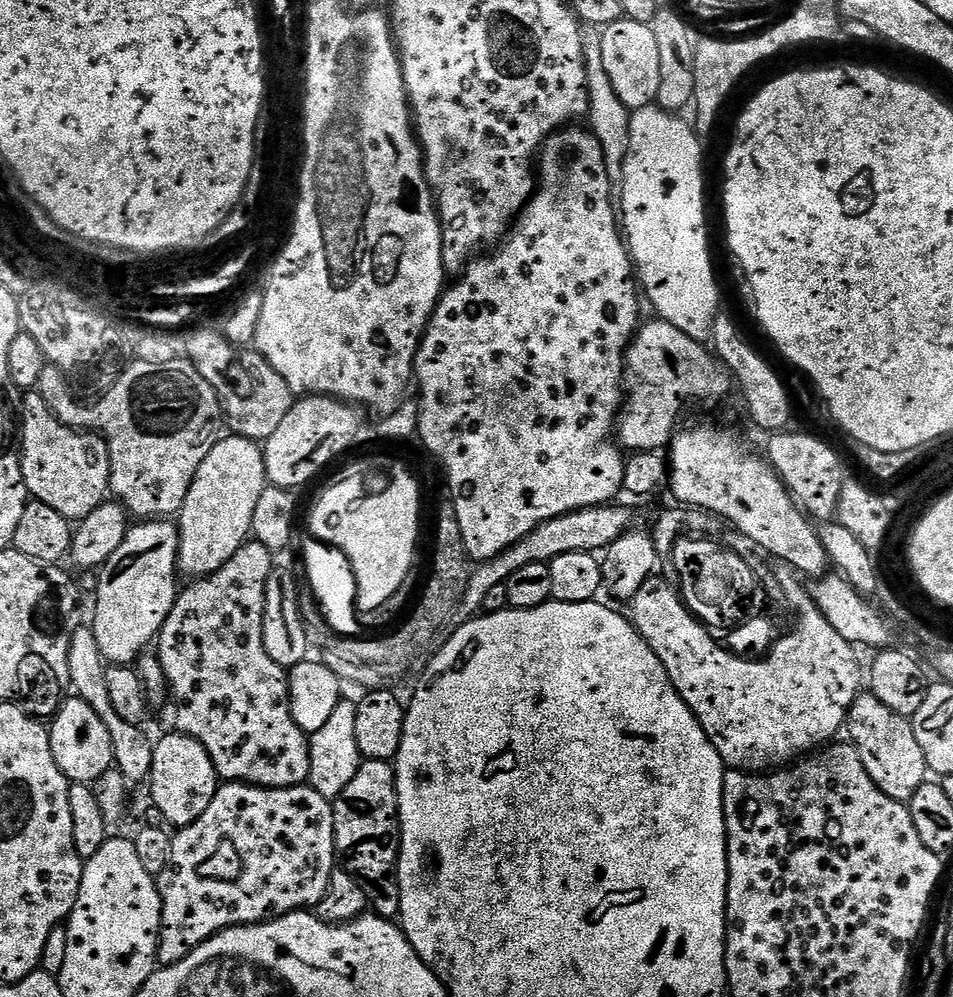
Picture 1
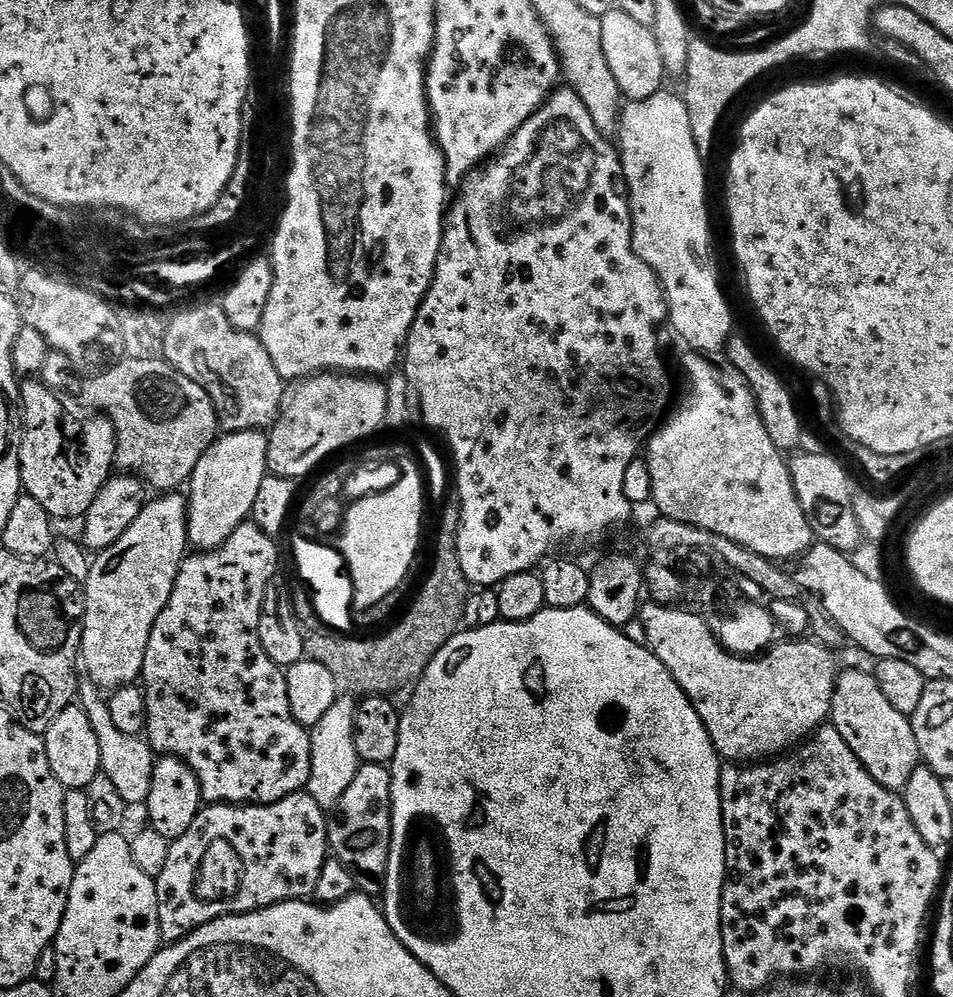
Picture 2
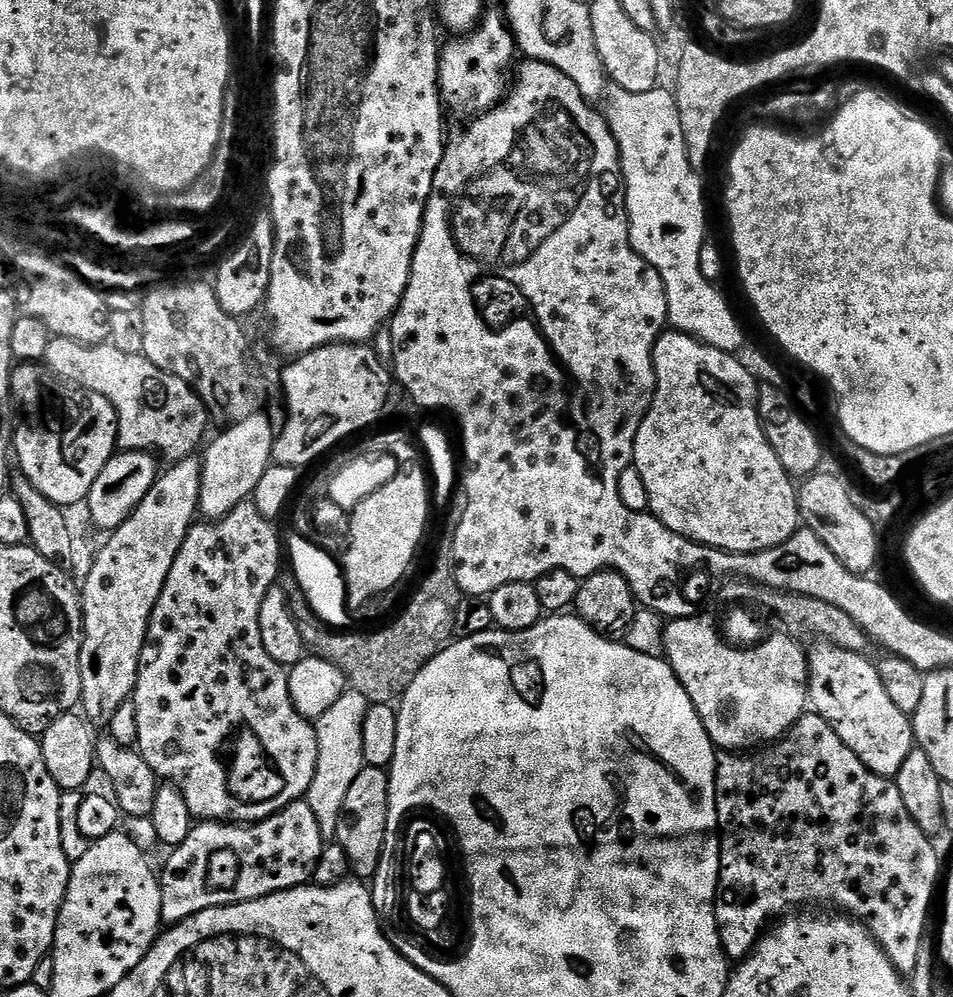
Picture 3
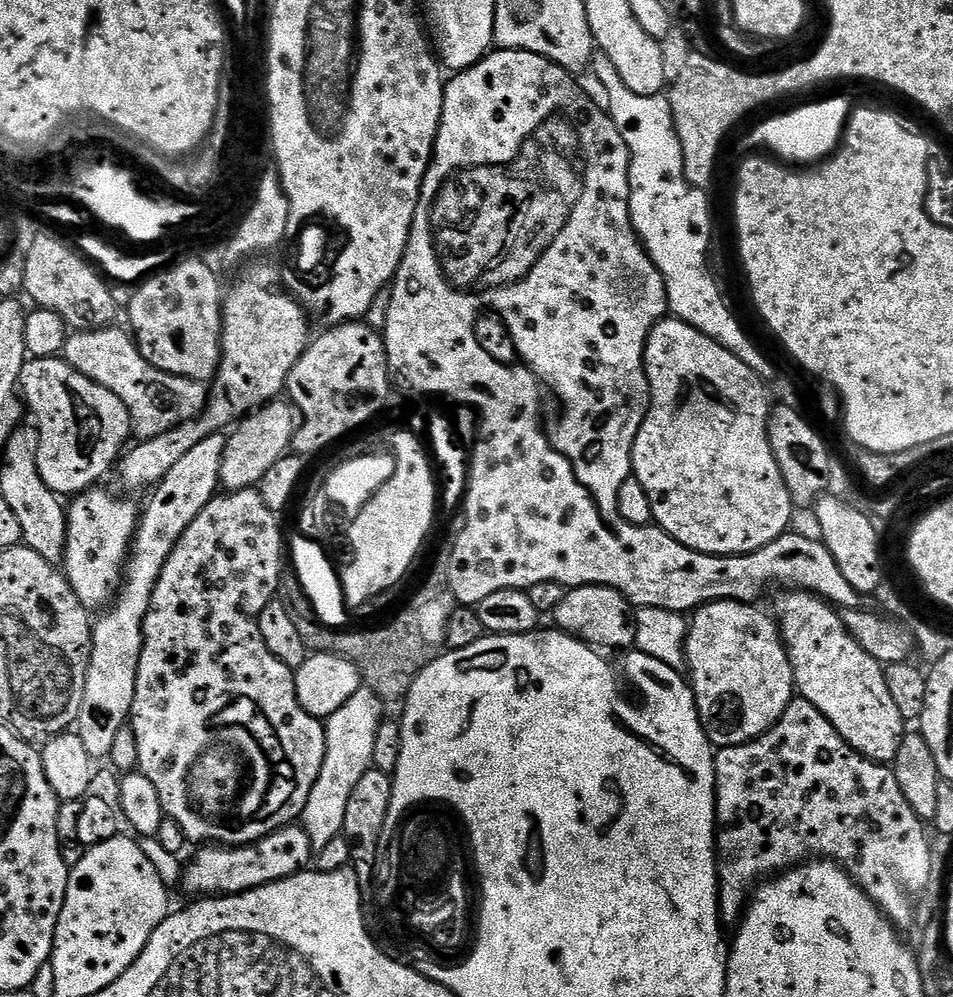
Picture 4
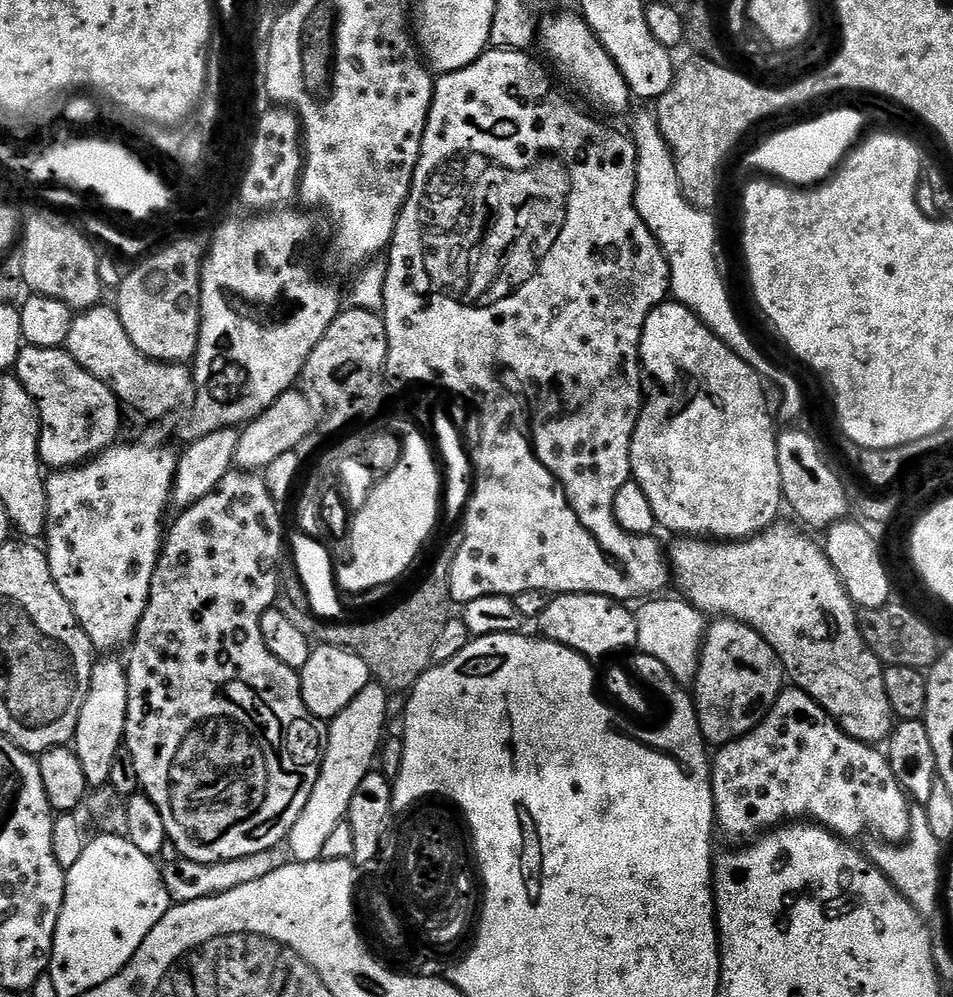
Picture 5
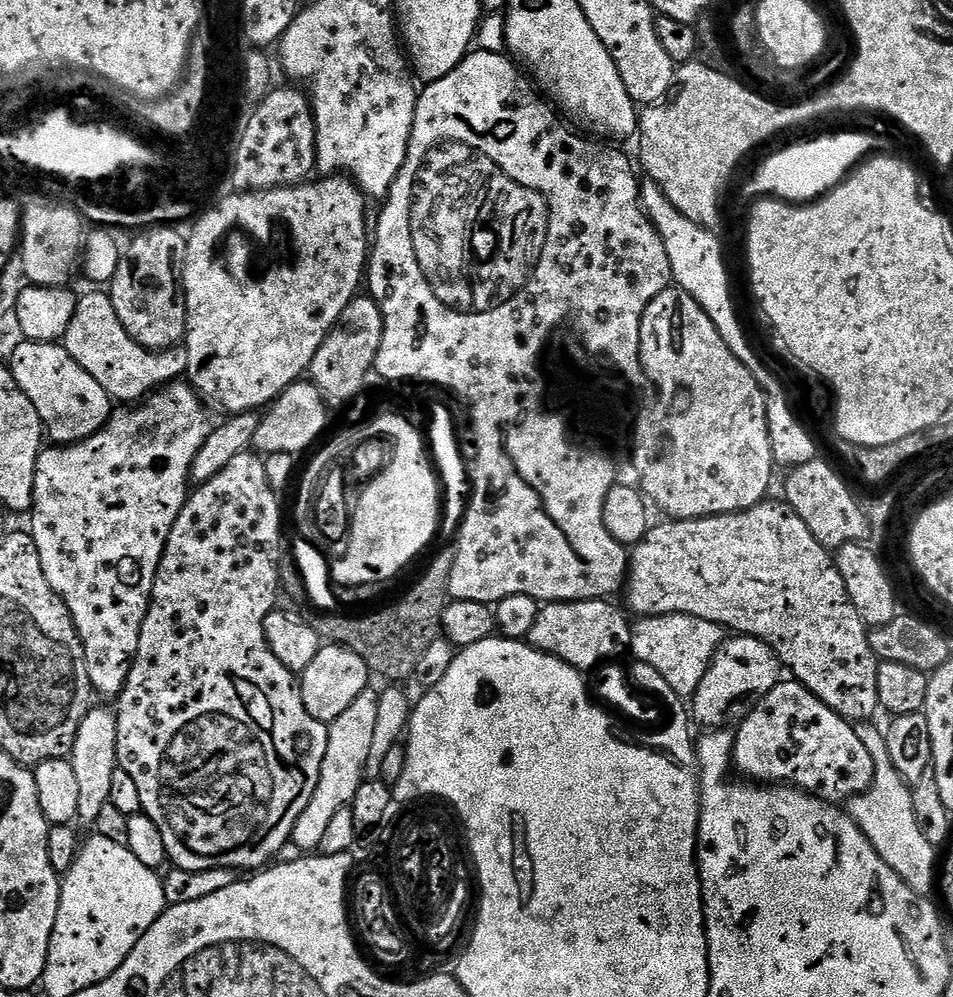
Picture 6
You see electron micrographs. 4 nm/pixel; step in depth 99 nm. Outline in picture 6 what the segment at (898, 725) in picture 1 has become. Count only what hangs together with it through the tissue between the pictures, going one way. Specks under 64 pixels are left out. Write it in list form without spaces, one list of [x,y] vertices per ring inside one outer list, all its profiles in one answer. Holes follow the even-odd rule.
[[[765,502],[756,504],[753,508],[748,508],[744,512],[731,512],[721,516],[703,516],[697,520],[673,520],[671,518],[663,521],[665,524],[649,527],[648,533],[640,539],[640,543],[635,545],[630,552],[630,563],[628,575],[626,577],[626,593],[628,592],[627,611],[633,617],[652,617],[666,615],[690,615],[694,618],[705,619],[706,622],[716,623],[721,628],[732,634],[741,636],[753,636],[758,638],[766,646],[770,646],[776,652],[781,665],[788,668],[793,677],[804,687],[809,688],[830,710],[834,710],[841,718],[849,722],[868,722],[873,719],[875,712],[881,711],[880,699],[878,698],[878,670],[880,664],[876,659],[874,650],[868,641],[869,629],[858,618],[858,610],[850,602],[850,594],[846,590],[846,582],[842,582],[842,574],[838,574],[833,553],[829,549],[821,546],[810,534],[806,522],[798,518],[798,514],[793,508],[789,508],[787,503],[771,504]]]

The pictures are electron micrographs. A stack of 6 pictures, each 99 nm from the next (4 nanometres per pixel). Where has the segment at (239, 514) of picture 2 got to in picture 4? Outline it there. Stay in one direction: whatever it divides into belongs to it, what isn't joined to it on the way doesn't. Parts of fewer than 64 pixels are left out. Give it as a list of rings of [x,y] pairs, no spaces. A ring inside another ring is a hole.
[[[273,402],[257,408],[251,416],[245,416],[235,425],[231,433],[233,436],[227,437],[228,445],[220,471],[220,482],[225,489],[237,492],[259,485],[266,470],[270,470],[270,466],[274,466],[274,462],[278,462],[292,448],[292,436],[296,432],[298,416],[291,403],[280,403]]]

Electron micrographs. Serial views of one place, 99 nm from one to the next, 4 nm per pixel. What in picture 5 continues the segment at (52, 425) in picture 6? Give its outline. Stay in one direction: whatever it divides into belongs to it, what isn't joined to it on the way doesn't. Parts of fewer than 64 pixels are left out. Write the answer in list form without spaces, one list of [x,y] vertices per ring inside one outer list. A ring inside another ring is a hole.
[[[21,347],[14,365],[14,375],[36,402],[41,418],[40,458],[49,469],[71,470],[95,460],[117,443],[122,405],[112,391],[90,374],[64,348]]]

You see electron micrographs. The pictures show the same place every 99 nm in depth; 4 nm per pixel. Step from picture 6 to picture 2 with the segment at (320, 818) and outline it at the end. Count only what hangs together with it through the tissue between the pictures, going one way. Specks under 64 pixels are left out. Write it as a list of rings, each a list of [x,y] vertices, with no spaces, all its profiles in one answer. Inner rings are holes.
[[[347,694],[341,695],[326,710],[322,722],[318,722],[310,730],[312,738],[312,757],[310,758],[310,778],[306,789],[309,796],[325,810],[335,810],[342,794],[346,794],[350,782],[354,782],[354,774],[358,774],[362,763],[354,744],[354,718],[357,701],[351,700]]]

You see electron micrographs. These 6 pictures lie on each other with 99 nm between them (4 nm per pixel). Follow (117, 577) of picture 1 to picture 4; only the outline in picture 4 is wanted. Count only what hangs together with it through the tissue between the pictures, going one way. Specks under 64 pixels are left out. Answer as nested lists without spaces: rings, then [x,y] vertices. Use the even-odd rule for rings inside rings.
[[[220,434],[202,438],[202,442],[198,442],[194,450],[189,450],[174,465],[174,470],[170,470],[170,474],[155,485],[148,505],[145,508],[143,505],[139,513],[136,536],[132,539],[132,550],[128,554],[120,591],[101,615],[105,616],[100,621],[97,619],[92,626],[92,653],[86,674],[86,690],[82,694],[82,710],[74,731],[82,738],[82,746],[86,746],[86,754],[90,754],[93,761],[107,758],[118,730],[129,723],[134,706],[138,662],[144,645],[144,619],[150,610],[162,566],[166,566],[174,546],[178,546],[178,538],[186,534],[186,526],[190,526],[190,522],[194,522],[194,518],[198,518],[212,497],[217,495],[227,445],[227,439]]]

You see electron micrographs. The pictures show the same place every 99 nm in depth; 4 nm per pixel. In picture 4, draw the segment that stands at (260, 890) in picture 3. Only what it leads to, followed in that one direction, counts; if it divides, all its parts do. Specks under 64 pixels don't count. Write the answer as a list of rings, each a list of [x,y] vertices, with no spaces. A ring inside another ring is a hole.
[[[289,824],[287,828],[279,828],[274,834],[256,840],[253,844],[239,846],[204,846],[192,861],[185,863],[182,868],[182,888],[192,895],[192,898],[219,898],[236,896],[239,892],[249,892],[279,880],[285,880],[305,871],[313,863],[314,853],[312,843],[306,830],[299,824]]]

